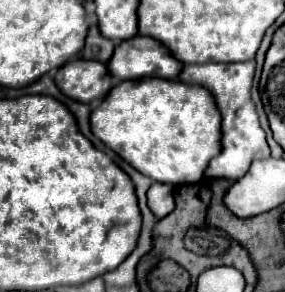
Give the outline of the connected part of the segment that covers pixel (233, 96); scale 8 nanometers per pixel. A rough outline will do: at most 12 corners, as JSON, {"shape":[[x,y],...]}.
{"shape":[[255,62],[187,64],[181,82],[211,90],[223,152],[209,178],[239,180],[269,158],[251,86]]}

